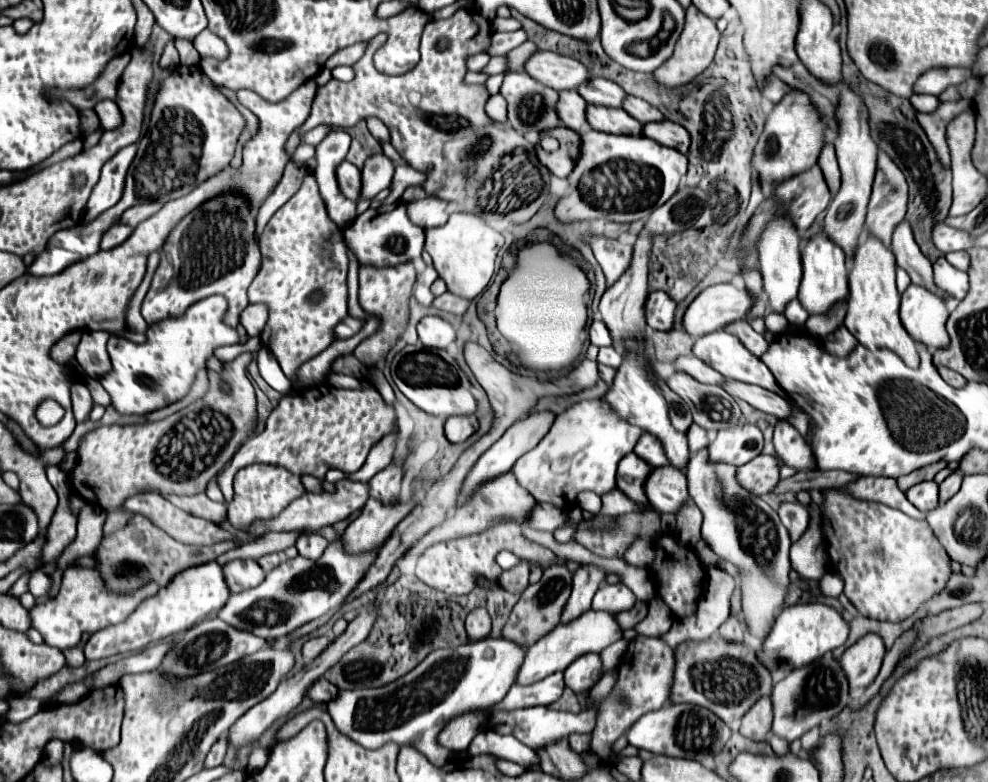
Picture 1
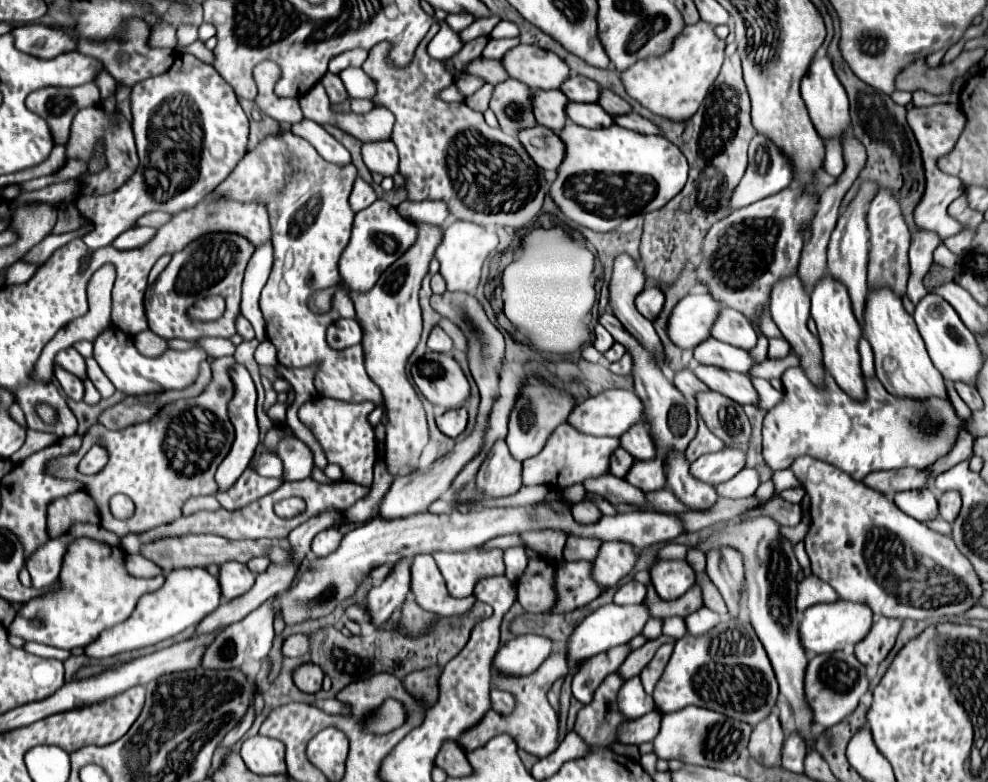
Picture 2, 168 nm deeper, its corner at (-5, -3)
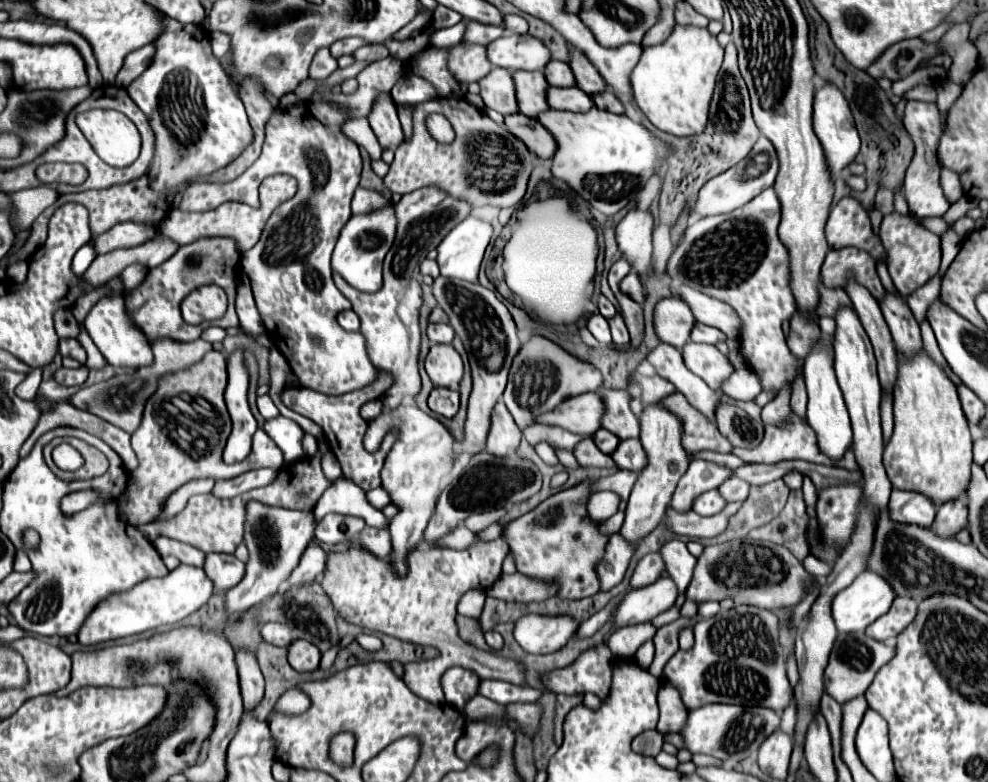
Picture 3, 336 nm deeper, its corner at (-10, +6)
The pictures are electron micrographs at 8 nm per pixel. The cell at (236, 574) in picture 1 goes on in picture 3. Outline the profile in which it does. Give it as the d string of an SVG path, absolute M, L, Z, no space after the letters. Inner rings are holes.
M207 554L203 570L207 578L215 584L215 590L223 592L241 582L245 574L245 564L239 562L233 554Z

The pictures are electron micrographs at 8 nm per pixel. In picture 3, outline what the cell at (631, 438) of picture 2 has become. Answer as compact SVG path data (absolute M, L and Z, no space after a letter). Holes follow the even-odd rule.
M599 390L603 396L603 402L607 402L607 416L603 416L603 428L625 438L639 438L639 420L633 416L629 402L631 396L625 390Z

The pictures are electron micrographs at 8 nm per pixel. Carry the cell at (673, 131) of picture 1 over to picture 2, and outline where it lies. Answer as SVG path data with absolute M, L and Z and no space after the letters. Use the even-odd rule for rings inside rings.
M628 113L628 115L620 115L614 119L616 125L620 127L626 127L630 131L636 131L636 133L646 133L646 135L662 135L662 129L658 125L654 125L652 121L648 121L646 117L638 115L638 113Z

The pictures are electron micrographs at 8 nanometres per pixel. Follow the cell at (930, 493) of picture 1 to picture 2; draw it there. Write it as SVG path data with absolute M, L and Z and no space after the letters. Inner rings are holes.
M912 489L912 491L902 491L894 495L894 503L910 517L918 521L928 521L938 517L938 501L932 489Z

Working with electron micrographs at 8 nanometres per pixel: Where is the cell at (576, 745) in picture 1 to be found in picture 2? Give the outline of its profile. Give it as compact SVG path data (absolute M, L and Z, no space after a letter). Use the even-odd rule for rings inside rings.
M652 711L652 713L646 713L644 717L622 723L616 731L618 743L640 745L644 741L652 741L660 729L660 717L662 717L660 711Z

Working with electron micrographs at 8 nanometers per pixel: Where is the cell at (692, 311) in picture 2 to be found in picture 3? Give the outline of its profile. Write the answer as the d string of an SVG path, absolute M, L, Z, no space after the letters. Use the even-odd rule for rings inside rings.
M669 296L657 302L653 322L655 322L657 338L681 350L689 338L695 318L685 302L681 302L677 296Z

